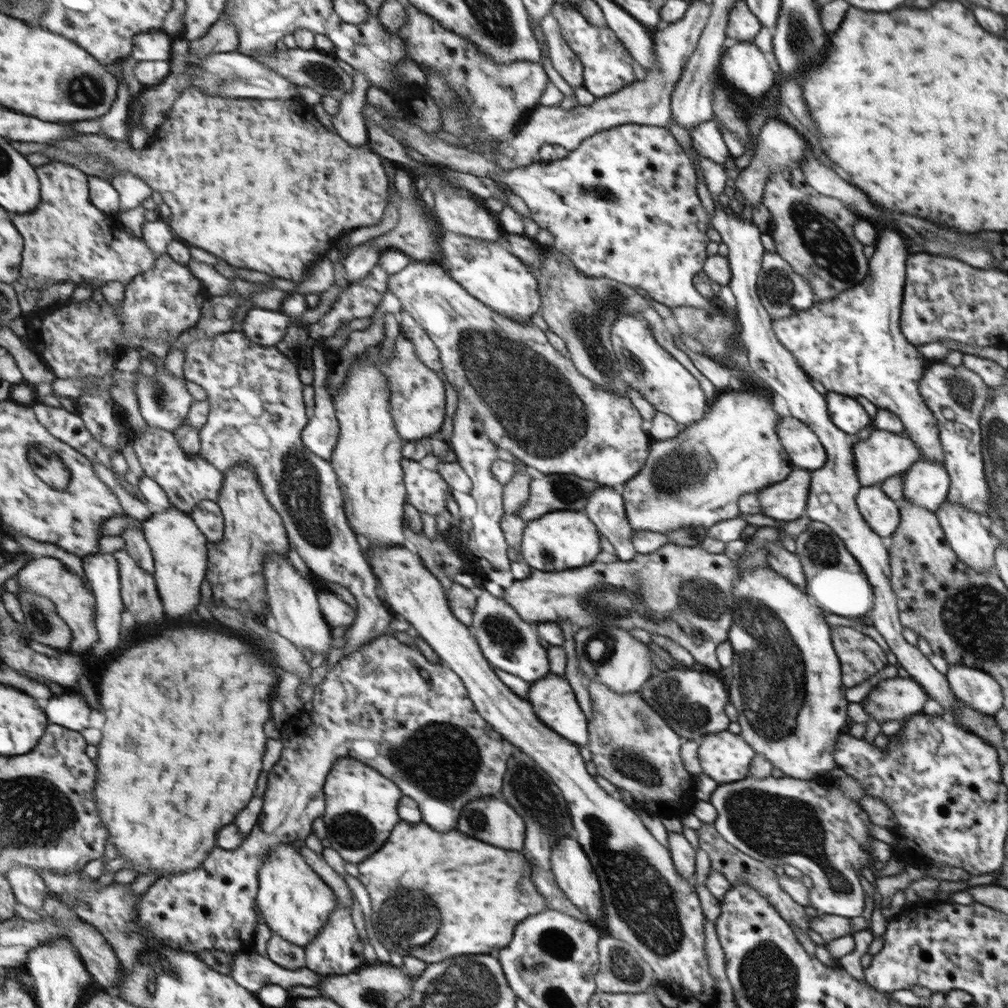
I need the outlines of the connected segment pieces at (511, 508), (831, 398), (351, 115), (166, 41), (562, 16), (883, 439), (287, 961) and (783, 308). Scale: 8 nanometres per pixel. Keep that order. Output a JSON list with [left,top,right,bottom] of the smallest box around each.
[[503,458,533,517],[825,391,872,434],[329,71,370,148],[133,31,174,61],[550,4,637,98],[854,428,921,487],[268,933,308,970],[757,252,816,319]]

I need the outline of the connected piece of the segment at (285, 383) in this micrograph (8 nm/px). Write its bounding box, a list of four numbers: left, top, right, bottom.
[183,330,393,656]

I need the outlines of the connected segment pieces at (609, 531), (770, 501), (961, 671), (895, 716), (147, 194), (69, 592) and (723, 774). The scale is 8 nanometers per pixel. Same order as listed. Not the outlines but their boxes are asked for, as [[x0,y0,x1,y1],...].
[[584,487,638,561],[756,467,812,522],[945,664,1002,716],[861,676,928,724],[111,171,154,212],[18,557,101,655],[698,730,753,784]]

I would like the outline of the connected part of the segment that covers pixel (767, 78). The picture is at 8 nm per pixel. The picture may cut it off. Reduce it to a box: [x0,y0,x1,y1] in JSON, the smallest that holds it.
[718,42,776,102]

